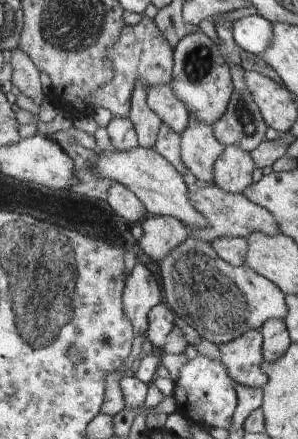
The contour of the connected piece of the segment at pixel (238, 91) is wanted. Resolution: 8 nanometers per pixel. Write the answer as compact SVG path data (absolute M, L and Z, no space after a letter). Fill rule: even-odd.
M231 67L230 74L234 91L225 109L225 113L212 125L213 135L219 143L239 145L245 151L253 151L265 140L266 125L260 108L253 101L251 93L245 85L245 69Z

